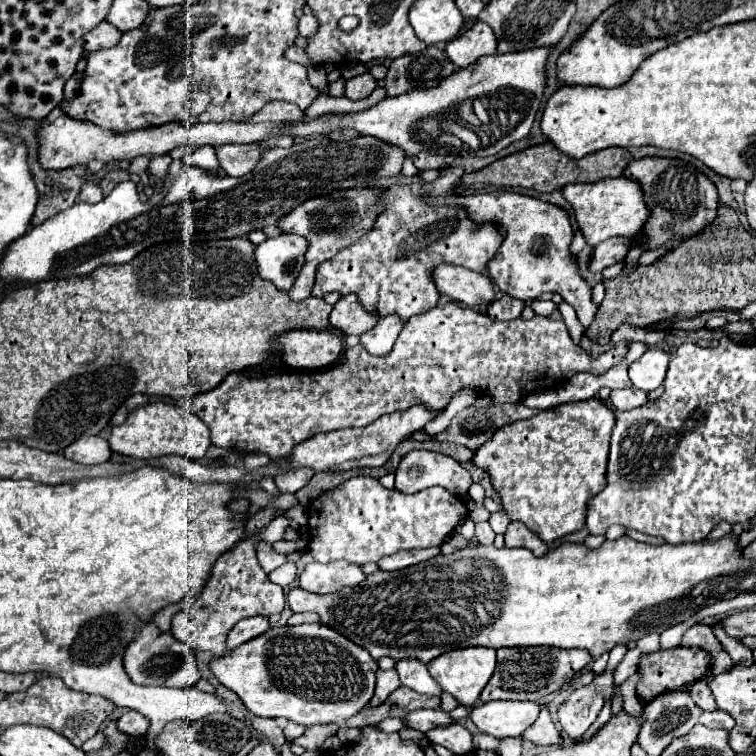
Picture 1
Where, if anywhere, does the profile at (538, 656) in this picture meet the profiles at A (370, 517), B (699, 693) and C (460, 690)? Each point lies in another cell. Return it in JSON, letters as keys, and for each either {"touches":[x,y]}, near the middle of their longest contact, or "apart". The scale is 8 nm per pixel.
{"A":"apart","B":"apart","C":{"touches":[490,677]}}

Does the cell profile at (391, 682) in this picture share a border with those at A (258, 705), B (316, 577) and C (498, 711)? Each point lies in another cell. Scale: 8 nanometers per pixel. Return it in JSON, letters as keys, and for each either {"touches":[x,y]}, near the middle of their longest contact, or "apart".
{"A":{"touches":[374,686]},"B":"apart","C":"apart"}

